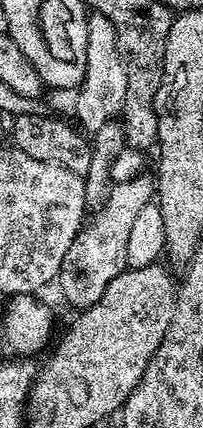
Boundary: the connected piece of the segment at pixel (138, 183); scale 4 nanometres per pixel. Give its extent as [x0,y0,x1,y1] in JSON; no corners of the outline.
[57,173,154,309]

